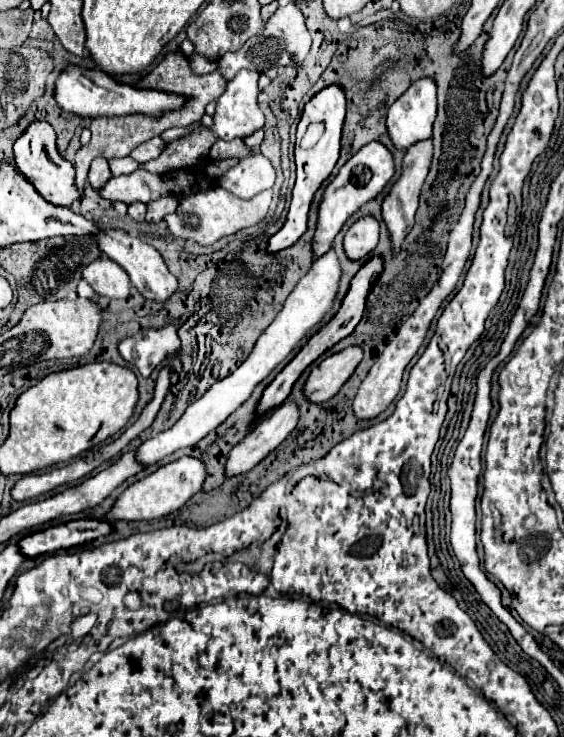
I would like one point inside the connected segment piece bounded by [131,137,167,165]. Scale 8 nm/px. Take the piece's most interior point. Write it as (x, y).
(151, 149)

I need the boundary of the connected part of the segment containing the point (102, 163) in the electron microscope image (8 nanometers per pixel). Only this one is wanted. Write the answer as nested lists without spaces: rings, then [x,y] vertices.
[[[97,157],[97,159],[91,163],[89,185],[91,185],[93,189],[101,189],[109,179],[111,179],[111,169],[109,169],[109,165],[107,165],[107,159]]]

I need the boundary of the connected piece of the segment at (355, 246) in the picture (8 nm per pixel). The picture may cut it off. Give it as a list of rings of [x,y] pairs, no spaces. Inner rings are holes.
[[[365,215],[349,227],[343,245],[349,259],[361,259],[375,249],[377,241],[379,241],[379,221],[373,215]]]

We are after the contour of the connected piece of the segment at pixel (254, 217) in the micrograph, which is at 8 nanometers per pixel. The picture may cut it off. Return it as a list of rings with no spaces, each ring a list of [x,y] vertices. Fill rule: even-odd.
[[[213,187],[213,189],[207,189],[207,191],[199,191],[199,193],[191,195],[191,197],[187,197],[185,201],[181,201],[177,211],[167,215],[165,221],[167,221],[169,231],[175,237],[179,237],[179,239],[195,239],[201,245],[213,245],[215,241],[219,241],[225,235],[237,233],[237,231],[241,231],[245,227],[251,227],[251,225],[259,223],[267,215],[269,205],[271,205],[271,189],[255,195],[253,199],[239,199],[233,193],[229,193],[227,189]],[[189,217],[197,219],[195,227],[189,225]]]

